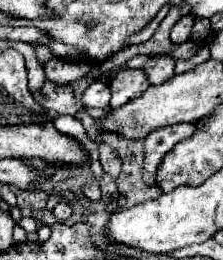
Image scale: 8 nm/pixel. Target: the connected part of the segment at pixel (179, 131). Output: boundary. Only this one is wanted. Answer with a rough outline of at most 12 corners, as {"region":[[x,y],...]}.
{"region":[[195,123],[157,129],[145,137],[143,183],[155,185],[161,155],[195,131]]}

